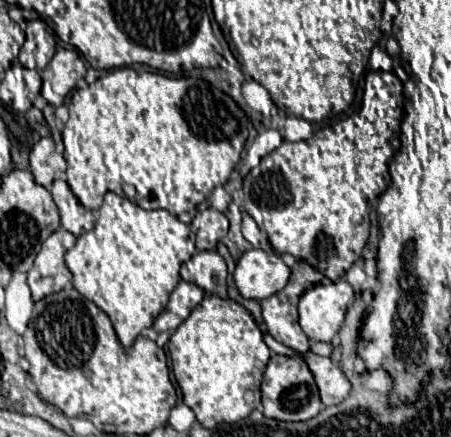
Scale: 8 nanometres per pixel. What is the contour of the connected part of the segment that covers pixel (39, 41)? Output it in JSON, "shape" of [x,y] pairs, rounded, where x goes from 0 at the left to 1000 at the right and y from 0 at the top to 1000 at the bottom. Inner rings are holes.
{"shape":[[[91,43],[62,50],[55,96],[40,140],[62,158],[95,160],[124,119],[126,92],[118,71]]]}

